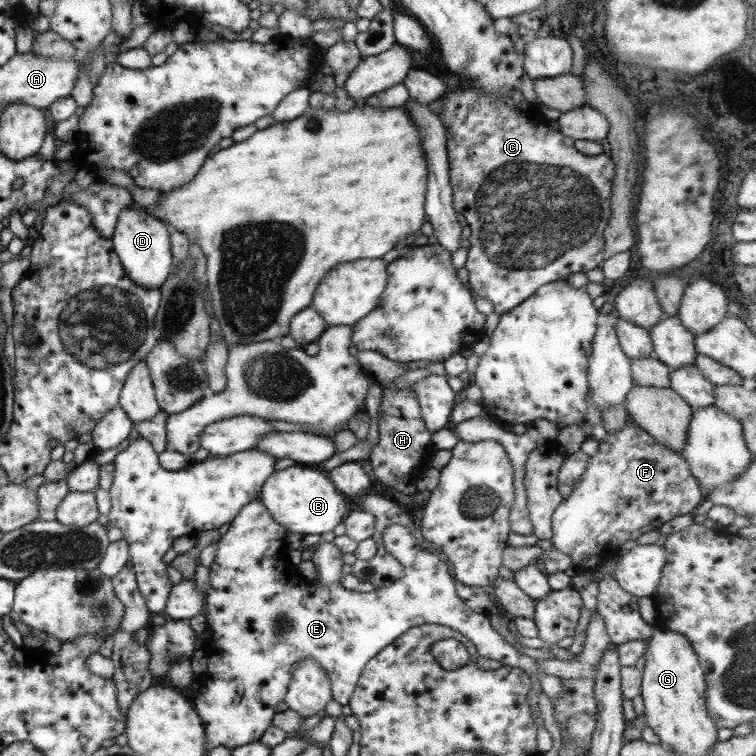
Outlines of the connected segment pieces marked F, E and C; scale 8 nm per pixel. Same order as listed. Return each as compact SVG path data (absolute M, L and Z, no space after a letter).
M628 421L623 428L607 433L599 448L588 458L577 486L563 499L551 516L551 545L569 556L574 570L593 571L611 559L626 540L635 540L643 532L658 530L661 524L693 512L703 501L704 493L688 471L686 461L670 449L657 445L643 429Z
M257 496L255 500L249 500L241 510L236 514L235 518L231 520L227 531L220 536L217 543L217 549L215 550L215 556L213 562L209 565L209 588L207 588L205 594L205 603L207 609L207 615L205 617L206 626L209 626L209 631L211 631L210 636L206 643L207 651L205 652L208 659L206 663L205 674L208 676L208 682L203 685L203 693L200 693L199 698L193 700L193 706L195 712L198 714L201 722L204 724L205 740L203 746L203 754L209 752L217 746L225 746L225 748L235 748L236 746L243 746L244 744L249 744L250 742L257 741L258 738L263 734L263 731L267 726L271 725L271 720L273 714L275 714L275 706L279 702L284 700L286 695L287 685L289 684L289 679L291 679L291 671L293 671L293 663L297 663L299 659L313 659L315 663L319 663L321 670L325 671L325 676L329 679L329 685L331 685L331 698L345 706L348 704L349 697L352 695L355 684L360 676L361 670L365 663L375 656L383 647L387 644L391 644L391 641L397 636L401 636L403 632L409 627L421 626L423 624L435 624L441 625L451 630L455 630L467 637L476 647L478 656L483 656L483 658L489 658L489 660L498 660L502 665L507 665L510 667L520 668L523 672L527 672L529 676L533 676L541 690L545 693L545 696L551 701L555 700L555 696L559 694L561 689L561 679L556 676L545 675L537 665L535 665L535 659L529 656L519 653L512 645L506 642L501 635L495 631L491 625L489 625L489 619L487 619L486 614L473 612L467 605L465 605L457 595L455 595L455 587L453 584L453 578L447 570L446 562L441 560L437 556L437 553L427 552L425 549L421 548L415 538L412 536L410 529L405 528L399 524L391 524L387 526L386 530L381 532L381 540L383 541L383 547L387 553L393 555L401 565L403 565L403 577L399 580L392 581L389 585L384 585L383 587L377 587L370 592L357 592L353 590L347 590L342 588L339 584L339 579L341 579L341 567L343 561L341 560L342 552L333 544L333 542L324 542L318 544L317 548L314 550L312 557L310 559L311 563L315 566L315 570L318 572L319 584L312 584L307 580L301 578L298 575L296 567L287 561L285 558L287 548L284 544L284 538L287 535L287 531L280 525L277 524L272 518L267 509L261 504L260 497Z
M465 83L456 90L446 89L439 99L443 103L439 120L447 132L451 203L470 228L464 264L470 290L491 302L493 312L501 317L543 284L601 266L605 259L602 231L609 220L613 180L611 157L603 153L585 156L577 152L574 140L558 130L551 130L539 106L526 102L518 88L509 90L501 99L493 99L479 86L475 88L475 84Z

